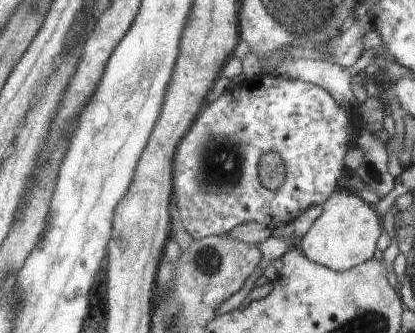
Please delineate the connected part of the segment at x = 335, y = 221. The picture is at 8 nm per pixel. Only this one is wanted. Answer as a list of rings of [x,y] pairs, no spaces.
[[[336,189],[322,204],[320,215],[311,223],[306,234],[297,240],[296,246],[314,263],[343,272],[372,258],[381,233],[386,233],[386,219],[377,205],[366,203],[366,199],[354,192]]]

